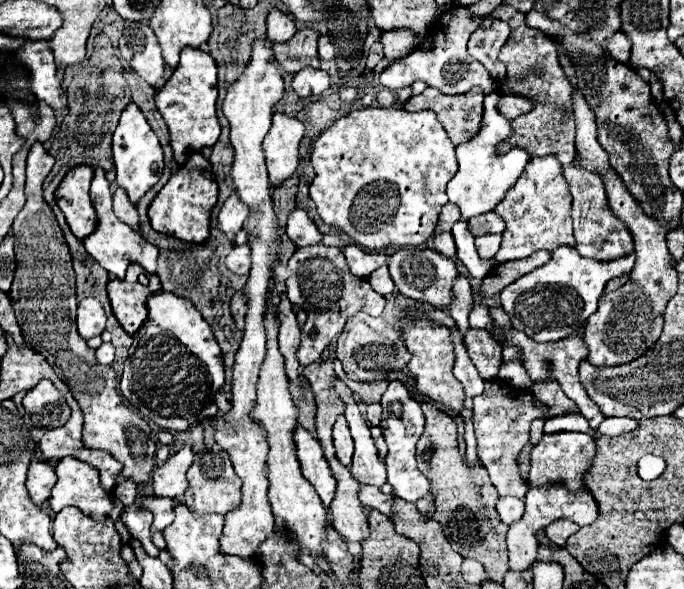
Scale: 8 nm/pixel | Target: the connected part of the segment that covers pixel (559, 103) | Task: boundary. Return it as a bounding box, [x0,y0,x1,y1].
[492,4,576,166]

